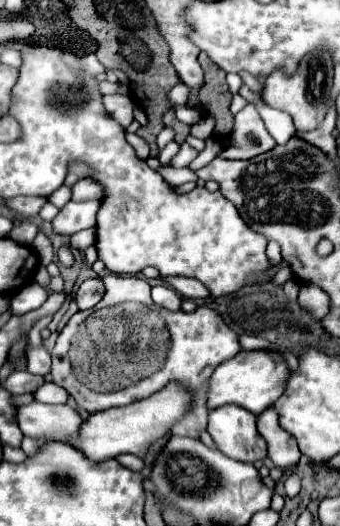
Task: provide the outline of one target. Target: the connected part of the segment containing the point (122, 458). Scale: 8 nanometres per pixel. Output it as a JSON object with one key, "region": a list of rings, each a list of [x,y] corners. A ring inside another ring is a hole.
{"region":[[[125,453],[125,455],[117,455],[115,459],[117,459],[123,467],[127,467],[127,469],[131,469],[131,471],[141,471],[141,469],[143,469],[143,461],[141,461],[137,455]]]}

